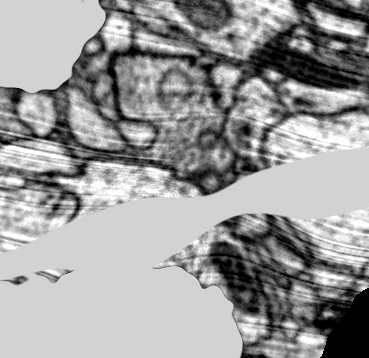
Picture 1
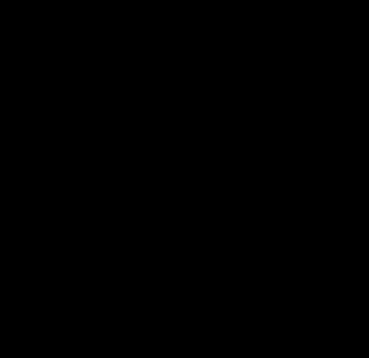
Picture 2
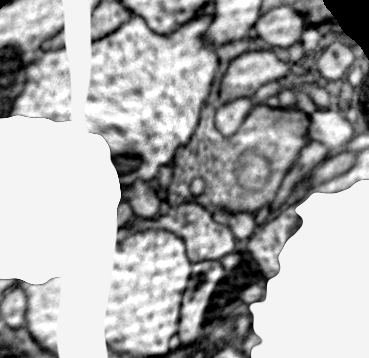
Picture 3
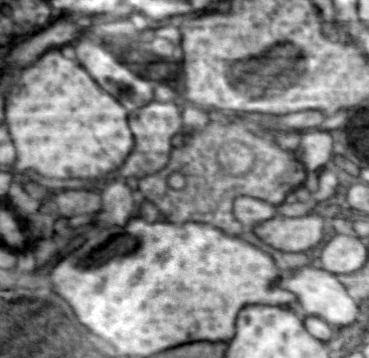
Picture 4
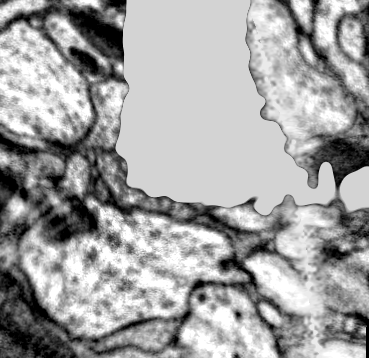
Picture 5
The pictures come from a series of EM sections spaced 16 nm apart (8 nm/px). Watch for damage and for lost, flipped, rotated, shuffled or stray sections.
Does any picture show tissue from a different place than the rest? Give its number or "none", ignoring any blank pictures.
none

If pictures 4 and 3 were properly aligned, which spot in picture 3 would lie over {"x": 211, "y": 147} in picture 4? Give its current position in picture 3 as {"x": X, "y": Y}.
{"x": 240, "y": 195}

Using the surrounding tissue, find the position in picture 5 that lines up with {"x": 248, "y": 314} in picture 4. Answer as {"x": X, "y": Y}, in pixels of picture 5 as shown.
{"x": 202, "y": 293}

